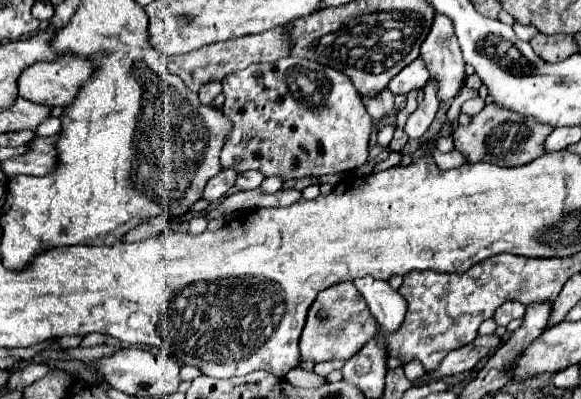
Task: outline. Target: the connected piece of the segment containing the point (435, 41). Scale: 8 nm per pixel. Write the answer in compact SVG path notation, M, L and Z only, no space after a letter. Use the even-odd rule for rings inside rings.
M435 17L431 33L421 45L423 63L431 75L431 81L437 83L439 101L453 99L461 85L465 83L465 61L453 31L453 21L449 17Z

